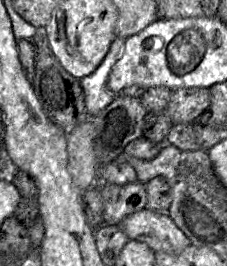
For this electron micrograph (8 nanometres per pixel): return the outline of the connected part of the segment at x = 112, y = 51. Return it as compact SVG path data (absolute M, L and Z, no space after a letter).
M116 37L95 72L80 80L89 116L97 117L117 97L116 93L109 90L107 82L111 69L124 53L125 42L126 39Z

